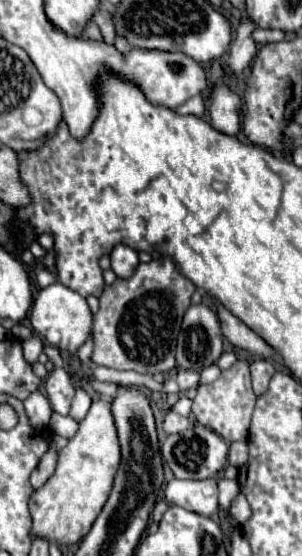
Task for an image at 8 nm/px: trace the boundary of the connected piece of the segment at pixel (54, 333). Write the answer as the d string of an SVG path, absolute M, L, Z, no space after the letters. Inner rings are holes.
M59 281L41 289L39 295L33 301L31 309L31 325L37 335L41 335L51 347L59 349L65 355L75 353L87 339L87 333L93 327L93 315L89 311L89 305L85 297L81 297L77 291L61 285Z

